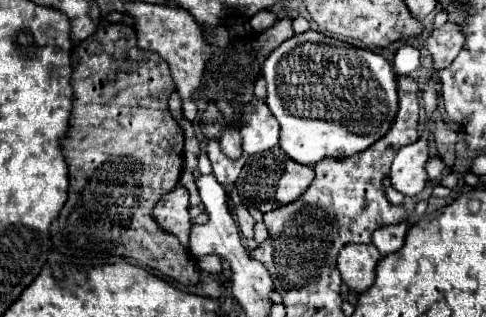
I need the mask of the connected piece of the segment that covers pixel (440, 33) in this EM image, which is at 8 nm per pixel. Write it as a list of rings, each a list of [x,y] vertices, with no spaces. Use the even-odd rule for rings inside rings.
[[[444,24],[442,28],[434,30],[426,40],[426,48],[434,64],[438,64],[438,68],[448,66],[458,56],[462,46],[464,46],[464,36],[456,24]]]

